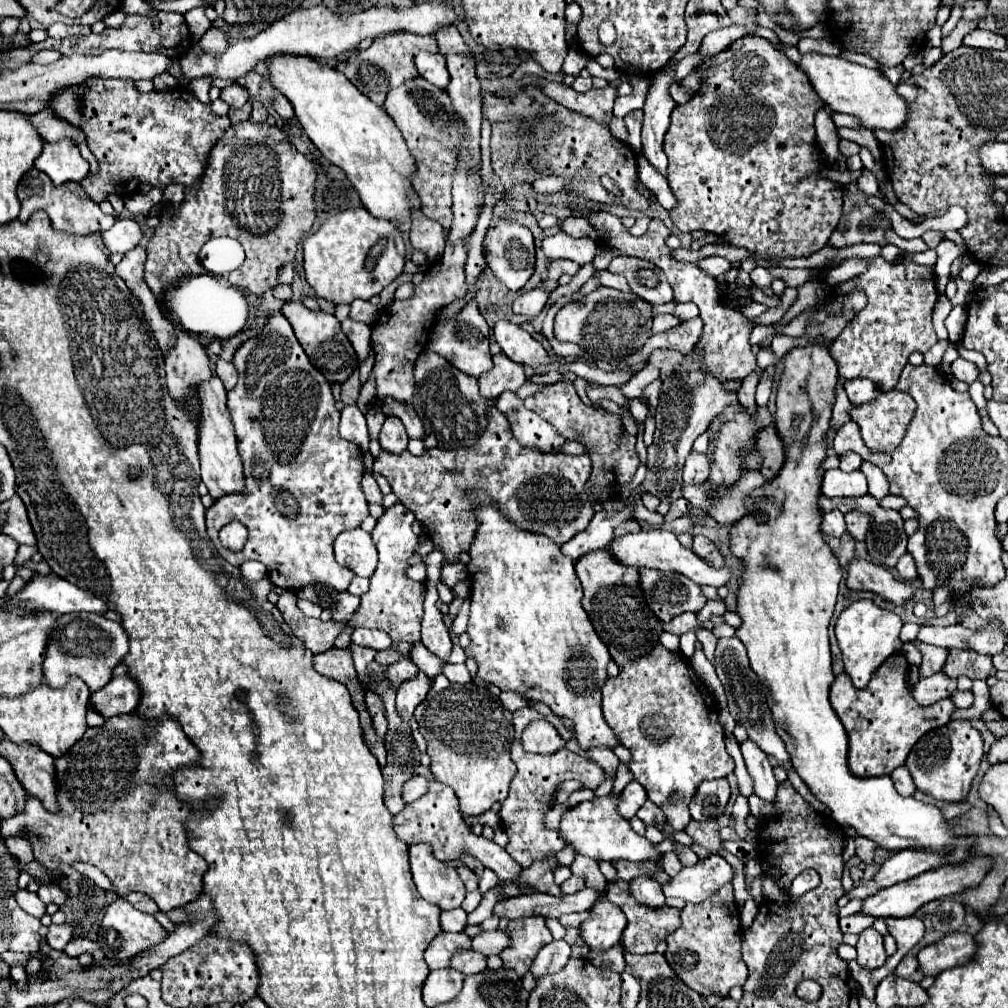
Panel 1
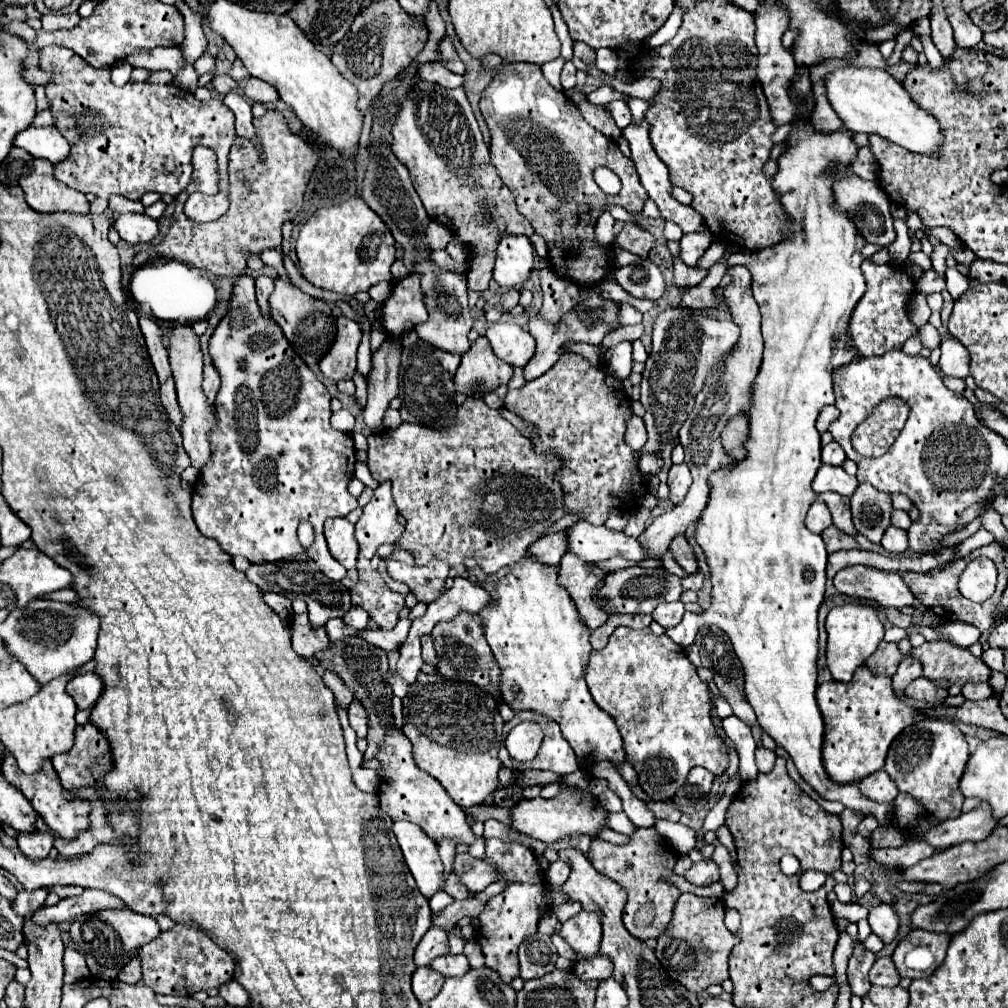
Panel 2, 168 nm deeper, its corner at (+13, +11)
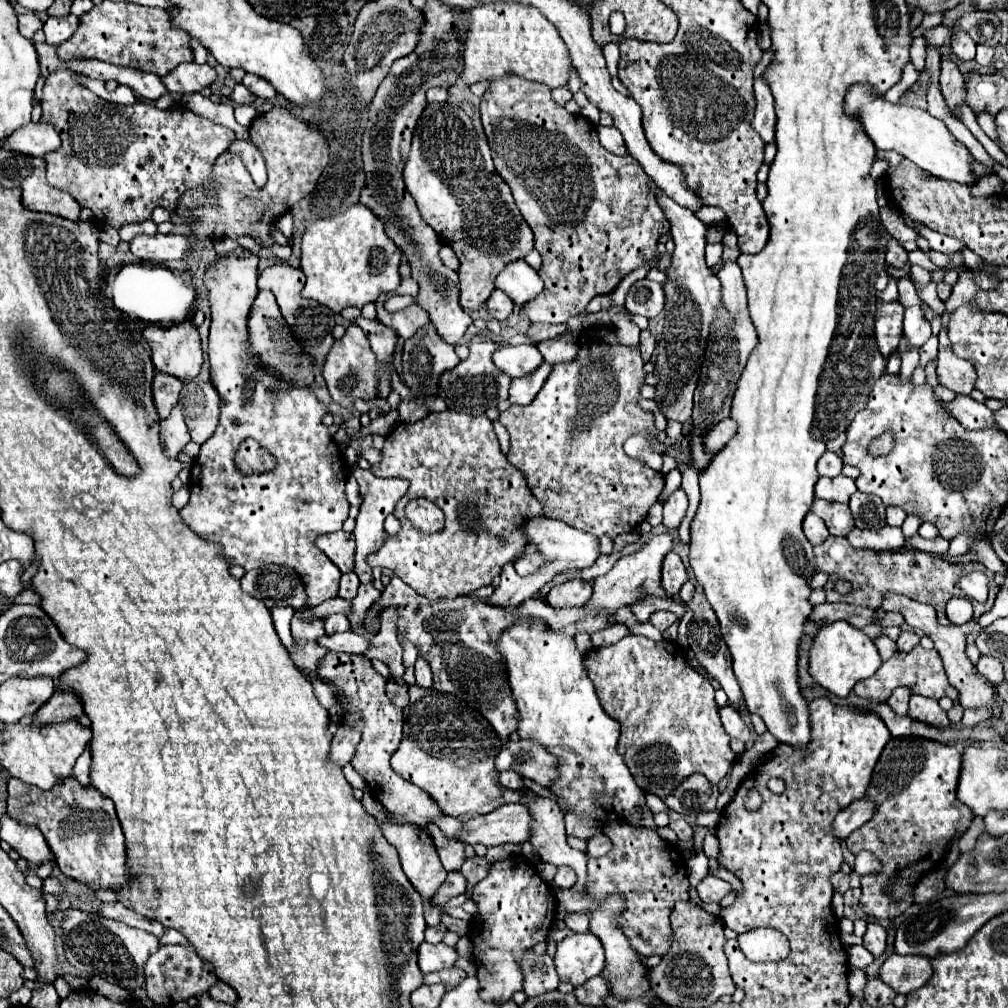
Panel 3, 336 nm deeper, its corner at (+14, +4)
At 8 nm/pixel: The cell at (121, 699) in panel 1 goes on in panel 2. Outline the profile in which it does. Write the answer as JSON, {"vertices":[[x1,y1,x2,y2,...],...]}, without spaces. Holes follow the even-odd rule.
{"vertices":[[87,672,87,674,77,674,71,678,71,682,67,684,67,692,73,696,77,708,93,708,97,704,97,700,103,694,103,682,101,676,95,672]]}

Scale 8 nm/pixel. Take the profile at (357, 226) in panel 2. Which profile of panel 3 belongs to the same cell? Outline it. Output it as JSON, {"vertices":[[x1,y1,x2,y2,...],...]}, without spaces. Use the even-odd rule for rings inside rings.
{"vertices":[[362,203,352,205,348,211,330,217,330,219,320,219,312,223,302,237,302,271,306,275,306,285,302,289,302,295,308,299,318,301,320,305,326,305,334,313,340,313,346,307,358,307,362,309,366,303,376,303,376,299,382,293,394,291,400,285,400,259,402,251,396,247,396,243,384,233,384,223,368,211]]}

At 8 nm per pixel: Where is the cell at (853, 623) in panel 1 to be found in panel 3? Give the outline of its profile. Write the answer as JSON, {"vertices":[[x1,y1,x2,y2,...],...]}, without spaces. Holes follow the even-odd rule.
{"vertices":[[846,621,830,623,816,633,808,663,812,679,830,693,834,693,836,697,848,697,848,693,858,681,872,677,876,669,882,665,874,641,868,635,864,635,860,629,856,627,852,629,852,625,848,625]]}

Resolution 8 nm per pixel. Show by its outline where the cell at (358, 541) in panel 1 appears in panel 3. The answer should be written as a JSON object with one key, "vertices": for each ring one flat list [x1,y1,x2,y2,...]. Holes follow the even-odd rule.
{"vertices":[[336,531,328,535,320,535,316,539,316,547,342,571,350,573,354,569,354,535]]}

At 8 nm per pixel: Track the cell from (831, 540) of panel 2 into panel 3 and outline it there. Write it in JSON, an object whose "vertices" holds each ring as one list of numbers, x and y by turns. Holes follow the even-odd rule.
{"vertices":[[828,537,824,543,814,547,814,557,816,557,816,571,828,573,828,583,824,585,826,591,826,601,828,603,836,603,836,601,846,601,852,603,856,607,870,607,870,609,878,609,884,601,886,591,888,593,898,593,904,595,908,599,918,599,920,603,928,603,936,609,936,617,940,625,950,625,948,617,946,617,946,603,952,597,964,597,964,595,956,595,956,583,960,577,982,569,988,577,988,599,986,603,978,603,974,601,974,619,978,619,982,613,990,611,998,593,998,585,994,583,994,573,984,569,980,563,966,563,966,565,954,565,944,561,942,557,936,557,932,553,924,553,912,547,900,547,900,549,892,549,892,551,874,551,874,549,854,549,846,537],[836,579,846,579,852,583,852,593,850,595,838,595,832,587,836,583]]}

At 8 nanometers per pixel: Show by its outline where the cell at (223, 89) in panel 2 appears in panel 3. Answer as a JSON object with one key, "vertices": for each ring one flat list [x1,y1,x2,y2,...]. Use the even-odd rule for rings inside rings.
{"vertices":[[238,83,234,87,234,93,232,93,230,101,234,101,234,103,254,103,256,95,252,91,248,91,248,87,244,87,242,83]]}

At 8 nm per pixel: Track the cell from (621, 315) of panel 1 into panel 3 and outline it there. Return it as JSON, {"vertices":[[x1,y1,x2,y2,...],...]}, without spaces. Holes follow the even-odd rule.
{"vertices":[[542,363,542,367,538,367,530,377,512,379,512,383,510,383,510,403,512,405,530,405,532,399,542,389,544,381,548,379,550,371,552,371,552,365]]}

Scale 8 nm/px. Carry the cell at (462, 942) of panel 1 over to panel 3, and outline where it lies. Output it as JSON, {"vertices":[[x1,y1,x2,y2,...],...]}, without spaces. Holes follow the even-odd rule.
{"vertices":[[422,943,418,947,418,965,422,969,422,973,432,973,432,971,440,971,440,969,448,969,456,963,458,959,458,953,444,945,444,943,438,943,438,945,432,945,432,943]]}

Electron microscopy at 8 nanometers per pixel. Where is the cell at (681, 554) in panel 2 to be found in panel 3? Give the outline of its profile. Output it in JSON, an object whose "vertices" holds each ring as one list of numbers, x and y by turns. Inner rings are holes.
{"vertices":[[670,551,664,557,664,565,662,565,662,589,666,591,668,597,674,597,678,595,680,587,686,581,688,581,688,575,686,575,682,559,674,551]]}

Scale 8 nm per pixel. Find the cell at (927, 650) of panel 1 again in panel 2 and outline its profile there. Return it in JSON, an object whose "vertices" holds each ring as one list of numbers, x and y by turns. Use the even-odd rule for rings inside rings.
{"vertices":[[907,656,901,660,895,676,893,676,893,688,905,688,911,680,919,678,923,674,923,668,921,668,921,662,913,656]]}

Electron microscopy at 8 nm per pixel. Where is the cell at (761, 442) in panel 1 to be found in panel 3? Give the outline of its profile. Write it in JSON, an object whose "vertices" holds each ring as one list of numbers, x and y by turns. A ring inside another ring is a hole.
{"vertices":[[728,417,728,419,724,419,720,423,714,423,712,427,708,427,708,431,704,433,702,445,704,445,706,453,716,455,734,435,736,435,736,423]]}

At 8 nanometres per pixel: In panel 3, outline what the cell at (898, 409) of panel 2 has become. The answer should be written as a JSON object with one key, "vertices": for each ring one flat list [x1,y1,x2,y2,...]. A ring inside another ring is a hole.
{"vertices":[[882,435,880,439,872,441,872,453,884,455,884,451,892,451,892,435]]}

